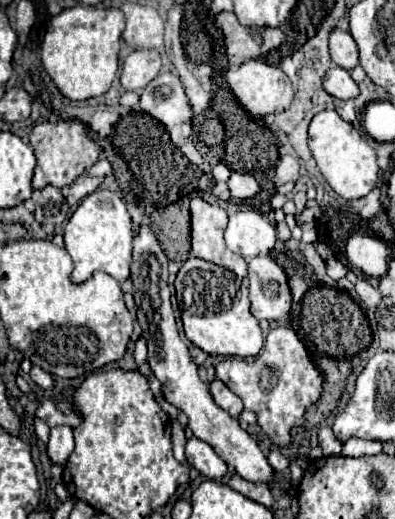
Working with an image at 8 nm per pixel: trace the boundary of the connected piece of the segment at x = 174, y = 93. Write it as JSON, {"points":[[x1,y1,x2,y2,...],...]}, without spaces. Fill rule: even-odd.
{"points":[[161,72,151,80,141,92,139,106,167,128,183,124,193,116,181,78,175,72]]}

